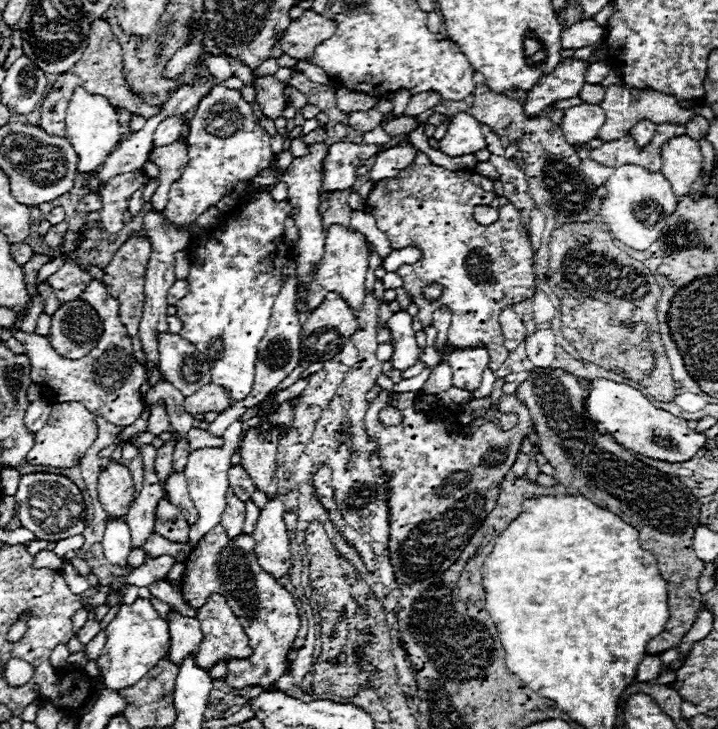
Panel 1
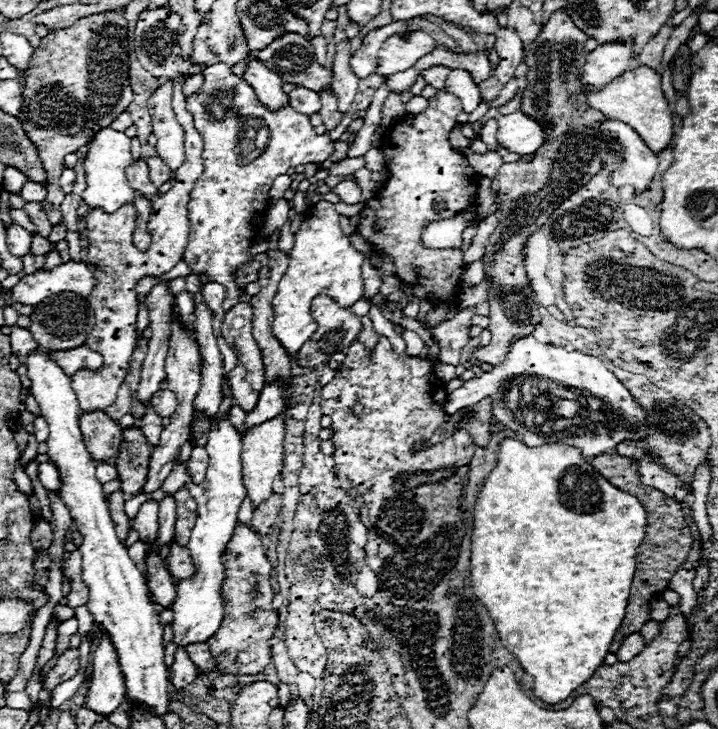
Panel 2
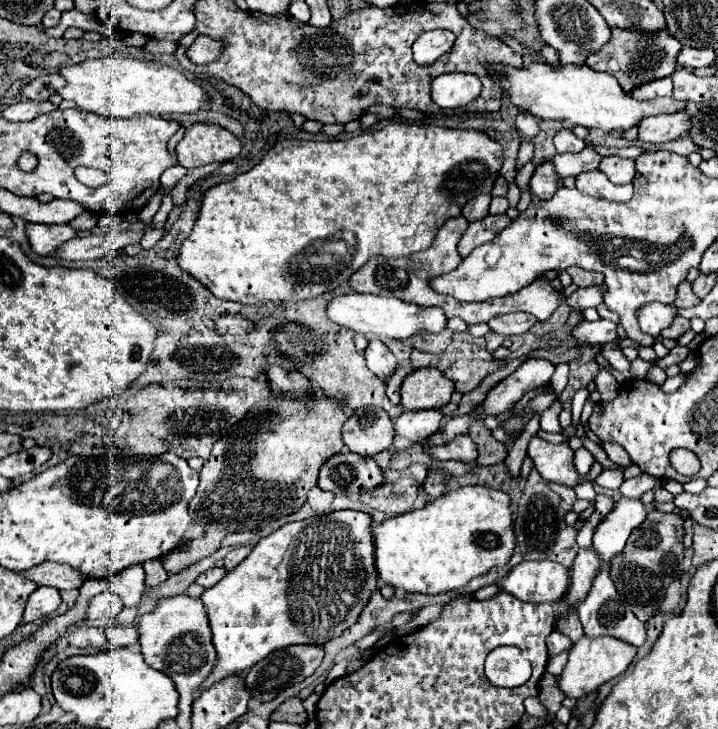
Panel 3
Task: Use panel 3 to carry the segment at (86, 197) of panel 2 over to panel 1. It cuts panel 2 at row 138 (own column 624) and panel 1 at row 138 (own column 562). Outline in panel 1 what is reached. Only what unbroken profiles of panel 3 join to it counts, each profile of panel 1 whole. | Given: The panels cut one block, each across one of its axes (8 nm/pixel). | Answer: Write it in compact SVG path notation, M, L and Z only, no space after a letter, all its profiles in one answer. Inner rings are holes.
M76 88L68 110L66 110L66 138L78 154L78 172L96 172L108 158L108 154L122 140L122 126L118 122L118 112L108 104L104 96L90 96L84 88Z

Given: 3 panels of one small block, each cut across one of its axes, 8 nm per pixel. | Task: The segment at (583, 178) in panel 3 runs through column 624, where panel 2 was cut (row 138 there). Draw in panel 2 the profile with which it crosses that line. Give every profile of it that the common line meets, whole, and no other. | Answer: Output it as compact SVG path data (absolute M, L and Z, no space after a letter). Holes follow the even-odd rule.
M180 80L174 88L172 108L178 116L178 122L184 128L184 150L186 160L184 164L174 172L172 190L158 196L154 200L154 212L152 220L148 222L148 230L152 232L152 244L146 252L140 252L134 242L132 234L136 228L136 208L132 204L122 206L114 214L106 214L100 208L92 208L84 220L86 220L86 238L88 238L88 250L86 250L86 264L92 268L96 276L96 288L92 288L88 296L88 304L92 306L96 314L96 324L92 332L88 332L88 340L84 342L94 352L102 354L102 368L100 370L88 370L82 368L72 376L72 388L76 392L76 398L80 400L80 408L86 412L90 410L106 410L116 400L116 392L120 384L124 382L128 374L128 362L134 350L136 342L136 318L138 318L138 294L136 284L144 276L162 276L170 272L184 256L190 222L188 222L188 194L196 182L196 178L202 174L202 136L196 132L192 124L190 112L186 112L186 96L182 94L184 80Z

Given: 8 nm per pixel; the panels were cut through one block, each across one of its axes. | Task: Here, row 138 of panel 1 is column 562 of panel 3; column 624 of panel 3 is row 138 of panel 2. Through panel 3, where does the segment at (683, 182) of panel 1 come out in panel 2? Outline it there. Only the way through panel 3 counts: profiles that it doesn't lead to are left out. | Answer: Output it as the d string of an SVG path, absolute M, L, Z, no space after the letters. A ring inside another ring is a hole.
M638 66L632 70L626 70L622 76L612 80L608 86L600 90L590 90L586 94L588 104L606 114L612 120L620 120L630 124L642 140L652 148L654 154L664 150L672 140L672 110L662 94L660 88L660 74L648 66Z

